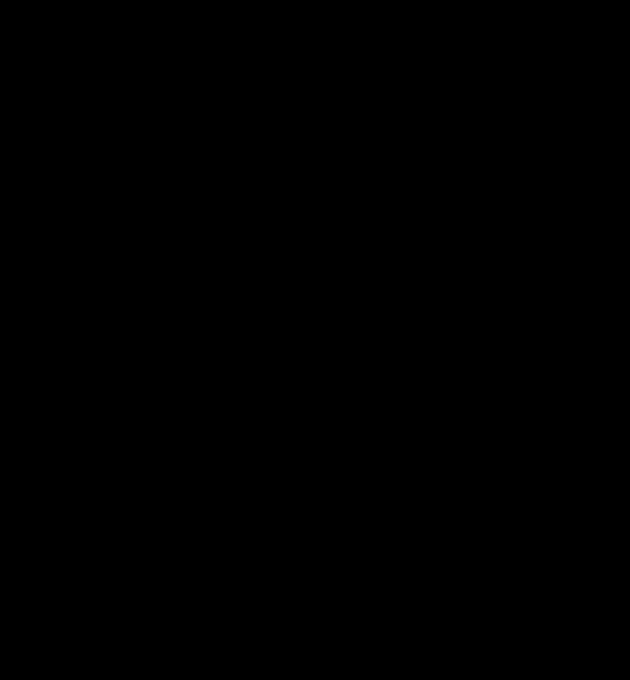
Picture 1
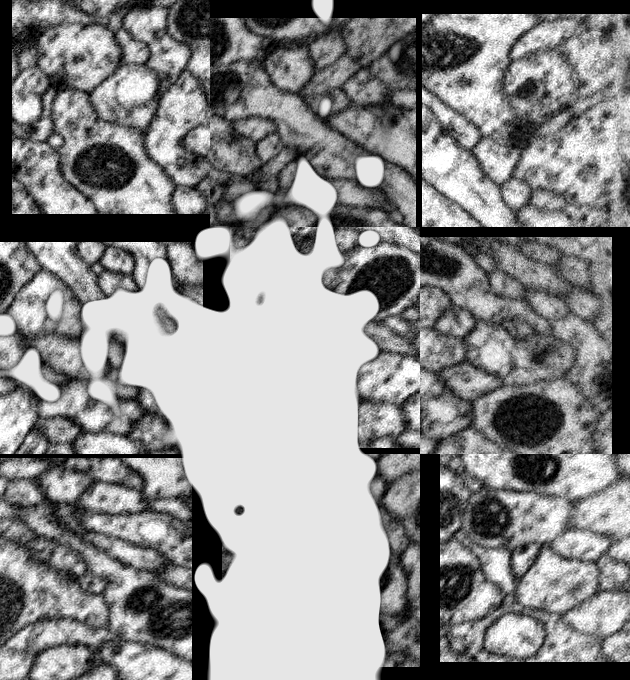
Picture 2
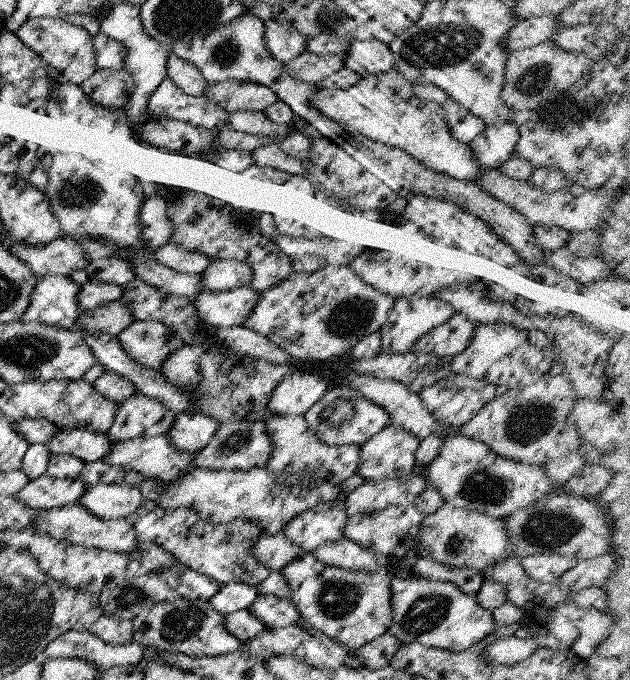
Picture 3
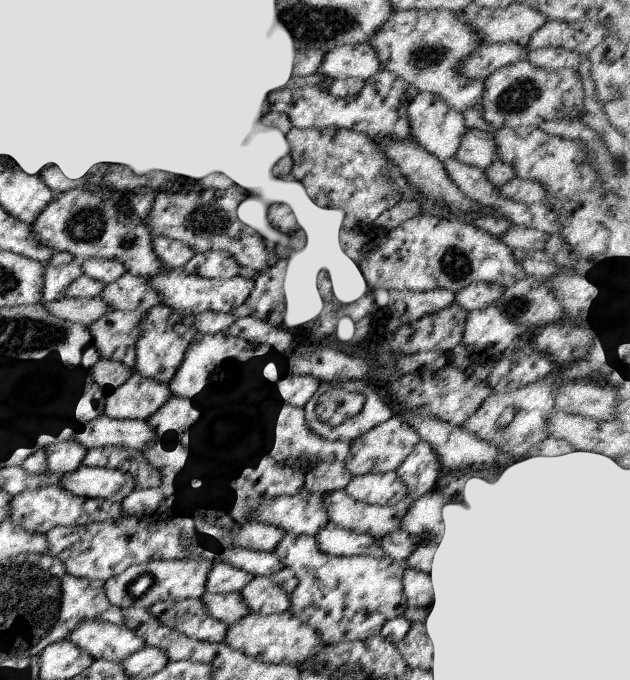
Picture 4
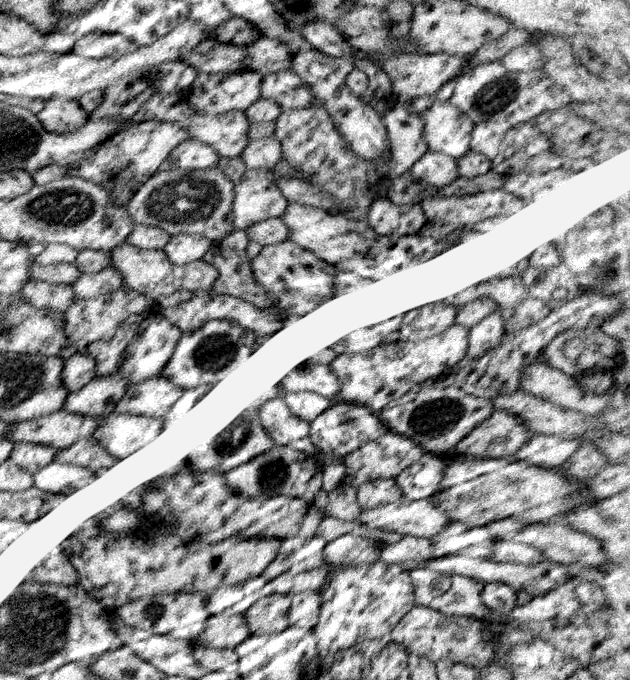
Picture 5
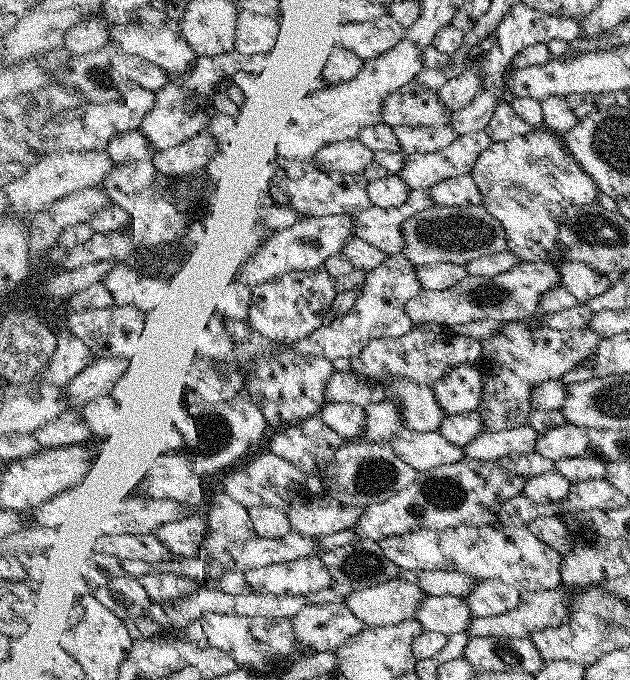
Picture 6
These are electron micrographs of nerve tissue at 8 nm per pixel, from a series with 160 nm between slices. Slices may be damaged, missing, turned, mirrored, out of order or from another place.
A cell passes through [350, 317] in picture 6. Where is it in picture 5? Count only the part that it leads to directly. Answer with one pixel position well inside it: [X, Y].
[227, 255]

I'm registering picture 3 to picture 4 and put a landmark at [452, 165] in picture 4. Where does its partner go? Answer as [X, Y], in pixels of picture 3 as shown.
[454, 157]

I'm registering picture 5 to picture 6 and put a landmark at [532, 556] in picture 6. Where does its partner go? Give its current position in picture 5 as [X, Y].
[110, 565]

